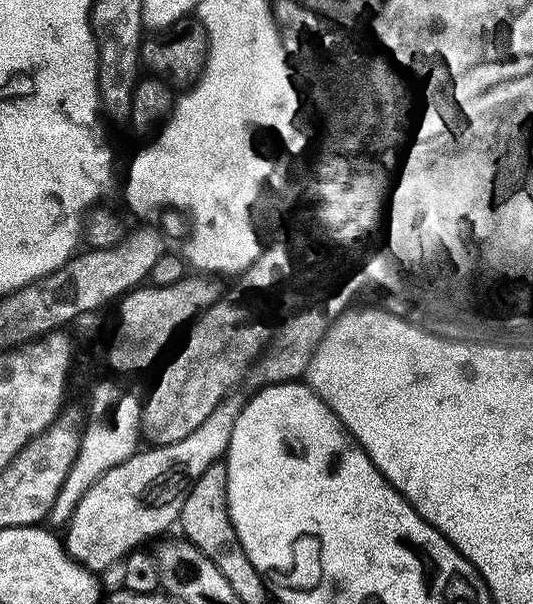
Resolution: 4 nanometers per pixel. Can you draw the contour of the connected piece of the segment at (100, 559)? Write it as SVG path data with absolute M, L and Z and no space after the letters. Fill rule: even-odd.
M230 396L228 398L228 400L226 400L223 404L219 404L219 408L215 408L215 412L211 412L211 416L207 416L207 420L204 422L204 424L201 425L201 427L199 427L199 428L195 428L195 432L191 432L191 436L187 436L187 440L183 440L179 444L167 444L166 446L158 446L156 448L145 448L145 449L149 449L149 450L142 449L140 452L134 454L133 458L131 460L127 460L126 462L124 462L123 464L119 464L115 468L111 468L110 470L104 471L104 473L102 473L100 475L100 477L98 477L101 479L99 479L98 482L95 483L94 486L91 487L90 490L87 491L86 494L82 496L81 503L79 503L78 506L75 507L73 510L73 519L71 519L69 522L69 531L67 531L66 534L63 534L63 541L65 544L66 552L68 554L70 554L71 557L73 557L74 560L76 560L76 562L79 563L81 566L85 566L88 568L88 570L92 570L94 574L101 576L101 575L104 575L104 573L103 573L104 570L109 570L112 568L112 566L120 567L122 565L122 563L124 563L125 559L128 558L129 555L132 554L134 550L144 547L146 544L149 544L149 543L145 543L145 542L151 541L152 538L158 537L157 539L160 539L162 536L165 536L165 535L160 536L160 534L167 533L168 530L172 528L172 526L174 529L174 527L176 527L178 525L178 523L180 523L180 521L181 521L181 513L183 512L183 504L187 504L187 496L191 496L191 488L195 488L195 484L199 484L200 478L202 478L202 476L204 476L207 473L207 468L211 468L212 466L215 465L216 462L222 461L222 459L224 459L226 457L226 455L228 455L229 445L231 444L231 436L235 432L235 424L239 420L239 416L243 412L243 408L245 407L245 404L246 404L246 399L244 397L242 397L242 398L237 398L237 397L238 396Z

